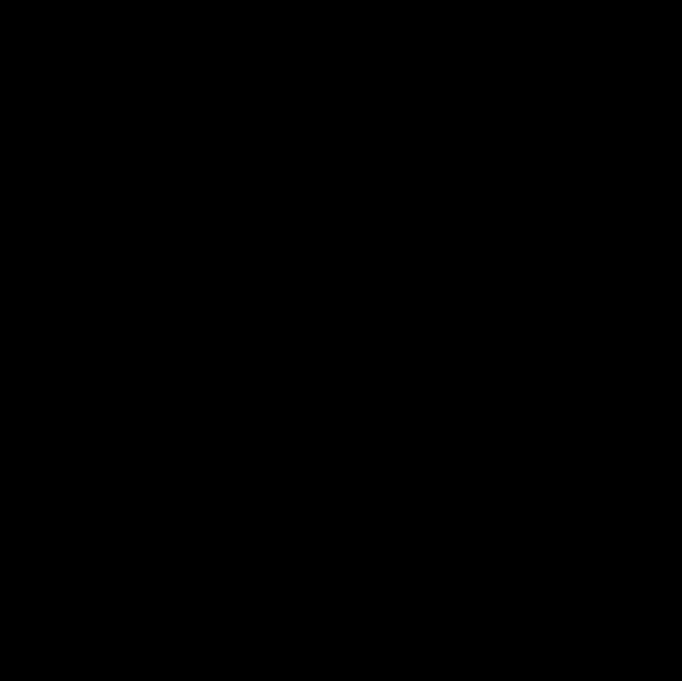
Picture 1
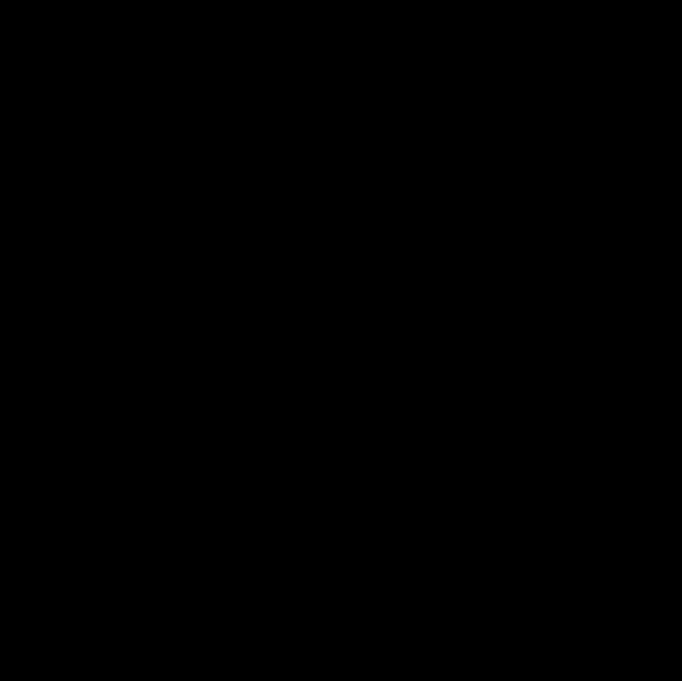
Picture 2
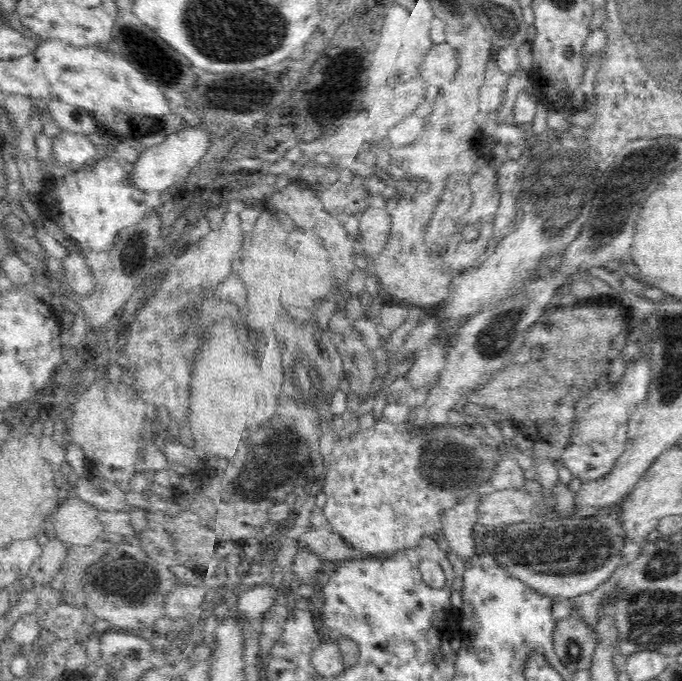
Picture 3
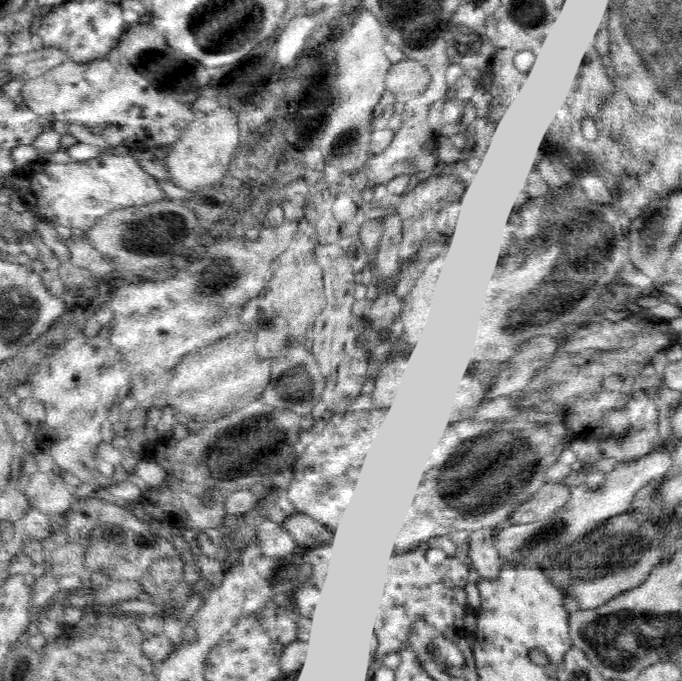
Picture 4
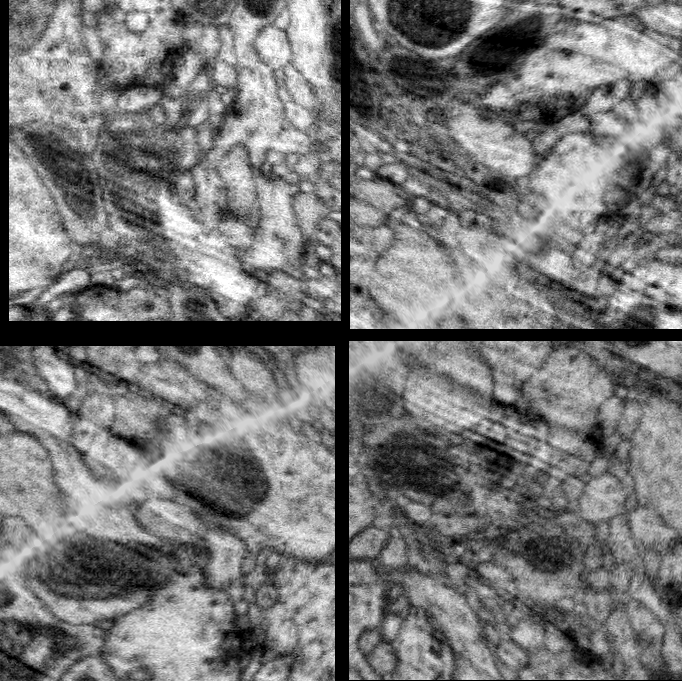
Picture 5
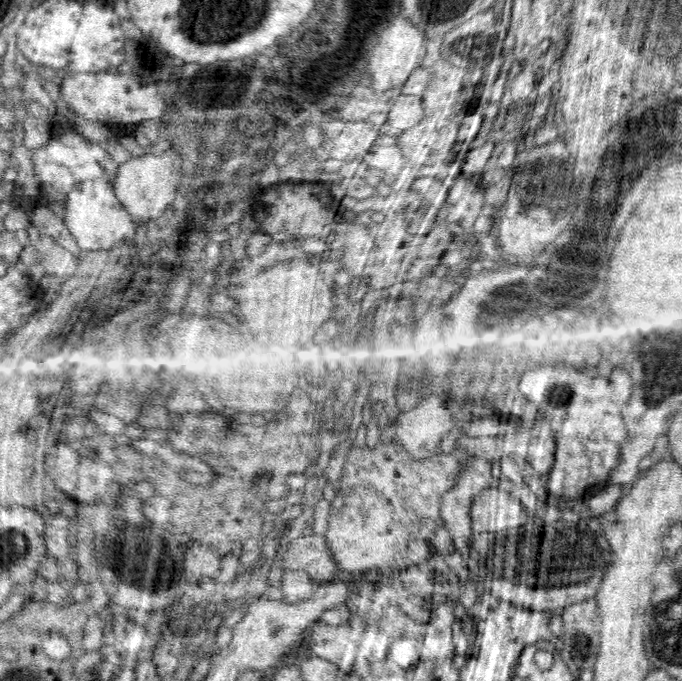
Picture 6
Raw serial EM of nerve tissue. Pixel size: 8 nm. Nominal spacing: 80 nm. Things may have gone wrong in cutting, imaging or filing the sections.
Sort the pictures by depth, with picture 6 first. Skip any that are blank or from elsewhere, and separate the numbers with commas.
6, 3, 5, 4

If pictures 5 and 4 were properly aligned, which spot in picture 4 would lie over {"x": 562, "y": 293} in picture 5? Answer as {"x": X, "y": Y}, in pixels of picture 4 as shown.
{"x": 99, "y": 287}

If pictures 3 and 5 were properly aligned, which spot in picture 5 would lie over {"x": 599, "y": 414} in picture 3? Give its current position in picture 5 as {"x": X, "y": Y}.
{"x": 101, "y": 409}

